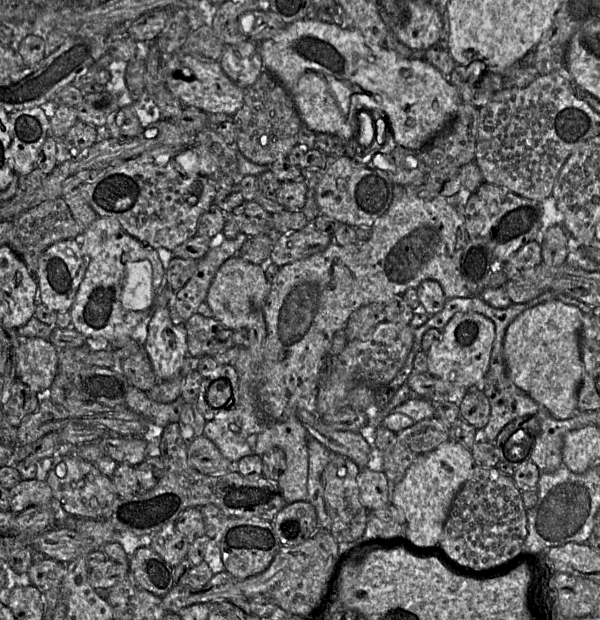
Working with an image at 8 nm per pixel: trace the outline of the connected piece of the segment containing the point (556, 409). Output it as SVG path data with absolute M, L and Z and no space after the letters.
M558 300L540 303L523 311L506 329L503 355L510 380L553 417L565 420L578 411L578 391L584 366L580 330L584 313Z

